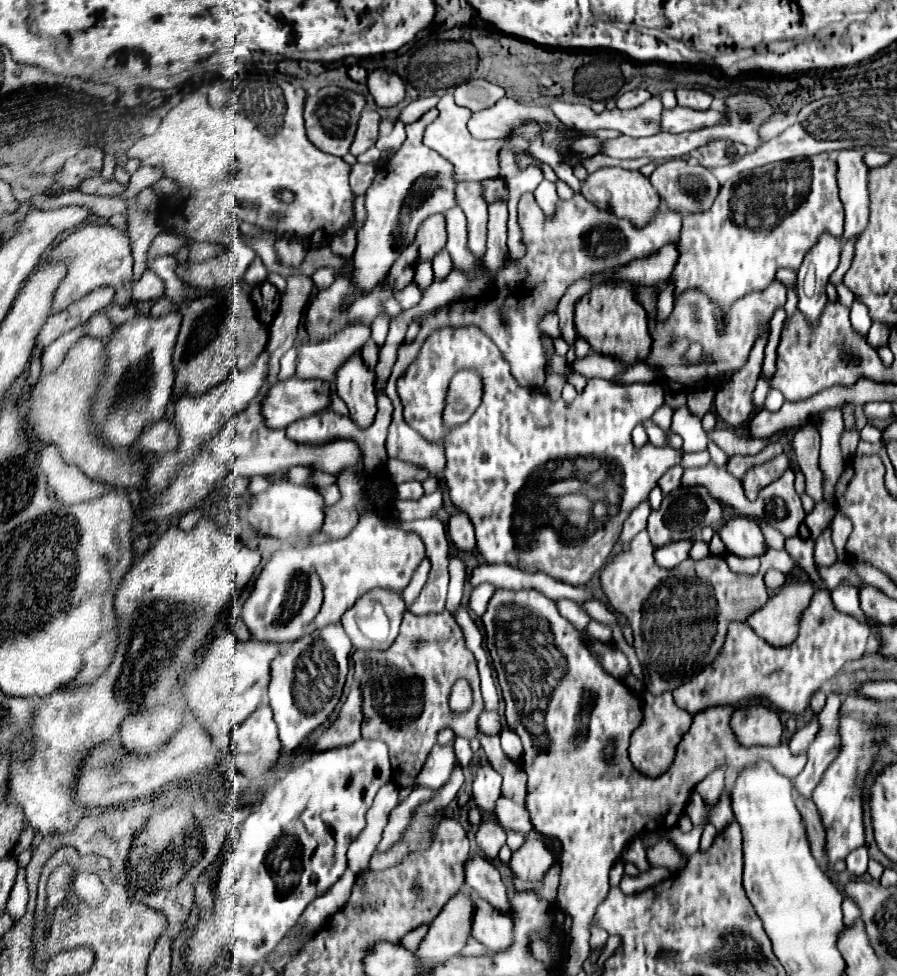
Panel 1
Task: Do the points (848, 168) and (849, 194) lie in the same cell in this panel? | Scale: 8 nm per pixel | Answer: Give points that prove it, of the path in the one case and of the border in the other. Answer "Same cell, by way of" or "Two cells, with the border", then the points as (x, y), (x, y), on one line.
Same cell, by way of (846, 181)

